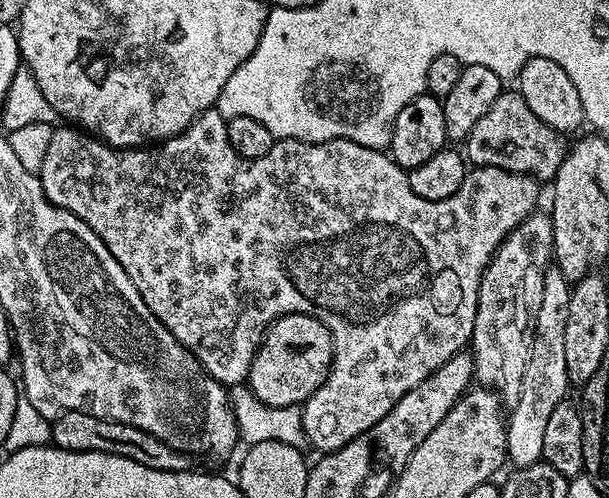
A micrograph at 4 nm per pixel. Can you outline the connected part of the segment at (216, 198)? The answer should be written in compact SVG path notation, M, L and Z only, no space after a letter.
M218 108L201 112L177 136L164 138L162 142L156 142L154 144L136 146L129 150L112 148L108 146L106 142L100 140L98 137L92 136L90 133L84 132L82 129L72 128L70 125L63 124L63 127L53 129L53 140L49 140L49 149L45 152L45 164L41 164L41 168L37 173L47 199L49 199L54 206L65 208L69 212L73 212L73 216L85 220L85 224L89 224L89 228L93 228L93 232L97 232L97 236L101 236L105 248L109 248L109 252L113 252L117 264L121 264L121 268L125 268L125 276L129 276L129 280L133 280L137 292L141 292L145 304L155 313L157 320L161 320L161 324L165 324L165 328L169 328L169 332L173 332L175 339L177 339L180 344L187 347L187 351L203 365L204 372L209 376L213 376L213 380L217 380L223 386L231 387L237 385L248 377L251 361L254 360L255 354L259 350L259 344L262 342L264 334L267 333L268 328L281 316L285 316L286 314L308 314L317 320L321 320L321 324L325 324L325 328L329 328L329 332L331 333L331 339L335 345L335 360L331 364L331 373L328 374L327 379L321 384L321 388L317 388L317 392L313 392L313 396L309 396L301 406L303 413L301 416L301 424L304 428L306 445L308 447L316 446L319 452L341 448L345 444L352 442L353 439L359 438L369 428L373 428L373 424L377 424L377 420L381 420L385 417L397 404L397 400L401 400L401 396L405 396L405 392L417 388L417 384L421 384L421 380L425 380L437 368L441 368L441 364L448 362L454 354L460 353L460 351L470 343L473 324L477 320L477 300L479 299L479 289L481 288L481 276L485 272L487 265L491 263L491 258L495 254L495 250L507 239L509 232L513 232L513 228L520 226L530 214L536 213L538 206L535 205L539 202L539 190L541 190L540 183L530 178L528 174L518 174L517 172L509 172L508 170L493 168L492 166L480 166L478 168L468 169L465 180L461 184L461 188L457 188L457 192L453 192L453 196L449 196L445 200L437 200L436 202L433 200L425 200L421 196L417 196L417 192L413 192L413 188L409 188L409 180L407 179L408 171L402 170L391 158L390 153L374 150L373 148L362 146L353 140L345 140L344 138L329 140L328 142L298 142L295 138L284 138L276 141L273 148L269 148L269 156L243 158L237 152L233 152L233 144L229 144L227 119L221 116L221 112Z

